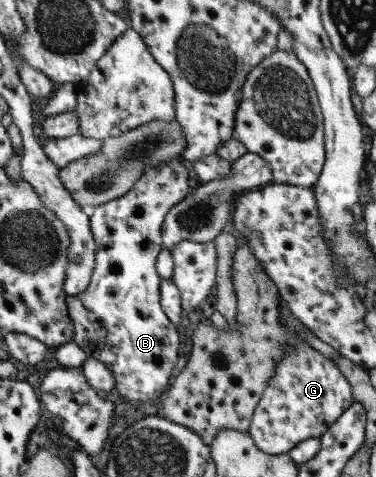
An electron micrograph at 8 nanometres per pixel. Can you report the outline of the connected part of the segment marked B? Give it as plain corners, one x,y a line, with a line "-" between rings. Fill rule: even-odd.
183,157
157,166
148,166
144,174
131,192
91,211
91,230
97,244
94,275
85,292
77,296
68,296
67,299
69,316
75,329
73,341
85,350
88,357
97,358
112,368
117,379
117,391
131,402
149,402
159,398
169,386
173,370
179,362
181,336
165,313
161,302
160,288
163,280
156,264
164,248
162,228
166,217
192,192
189,184
191,170
185,166

